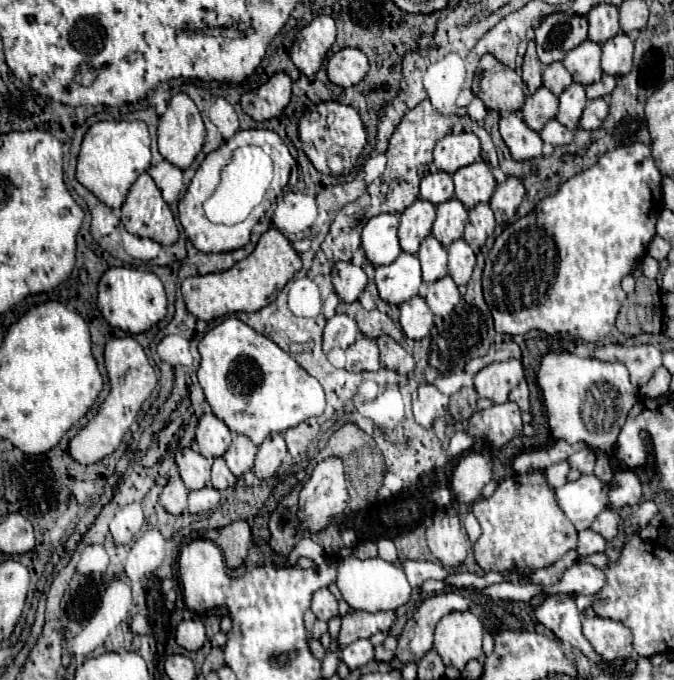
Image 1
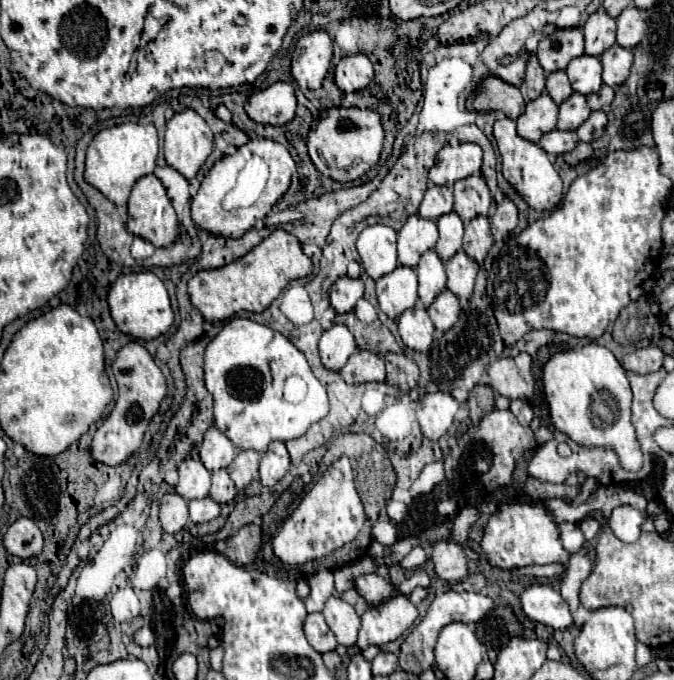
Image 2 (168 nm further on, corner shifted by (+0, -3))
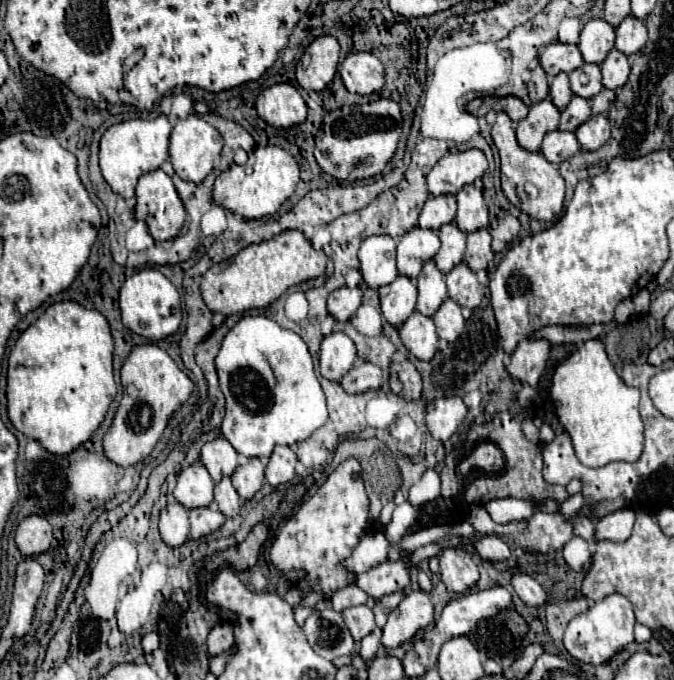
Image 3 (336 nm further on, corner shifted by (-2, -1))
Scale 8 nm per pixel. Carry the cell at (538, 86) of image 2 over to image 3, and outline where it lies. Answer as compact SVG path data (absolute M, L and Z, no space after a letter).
M540 65L532 69L532 77L528 83L528 95L530 95L532 103L538 103L548 97L548 75L544 73L544 69Z

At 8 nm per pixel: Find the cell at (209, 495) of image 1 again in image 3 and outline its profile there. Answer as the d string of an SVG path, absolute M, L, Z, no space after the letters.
M198 507L198 509L190 509L190 523L192 523L192 531L190 537L198 539L204 537L212 531L216 531L218 527L222 527L224 523L224 515L218 513L216 507Z

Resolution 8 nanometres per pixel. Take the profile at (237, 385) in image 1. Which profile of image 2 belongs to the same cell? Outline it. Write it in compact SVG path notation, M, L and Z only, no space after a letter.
M248 317L230 319L210 341L204 353L204 381L208 391L214 395L214 423L238 449L264 453L272 441L298 439L312 423L328 415L326 391L314 377L304 353L282 333Z

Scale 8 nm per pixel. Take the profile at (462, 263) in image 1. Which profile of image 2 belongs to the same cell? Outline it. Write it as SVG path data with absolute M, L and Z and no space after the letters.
M460 251L444 267L446 267L446 275L448 275L446 287L456 297L470 299L472 289L474 289L474 279L478 273L478 263L474 259L468 259L468 255L464 255L464 251Z

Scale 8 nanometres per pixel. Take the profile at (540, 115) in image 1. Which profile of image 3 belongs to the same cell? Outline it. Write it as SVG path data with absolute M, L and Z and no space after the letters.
M550 99L534 103L530 107L528 117L518 121L518 125L516 125L518 143L524 149L538 151L540 145L542 145L544 135L558 129L558 121L560 121L560 111Z

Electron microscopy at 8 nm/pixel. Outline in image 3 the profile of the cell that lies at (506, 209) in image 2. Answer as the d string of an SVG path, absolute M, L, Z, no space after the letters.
M504 213L504 217L498 221L498 225L494 229L490 229L492 235L492 249L494 251L504 251L512 239L518 235L520 231L520 221L512 215L512 213Z

